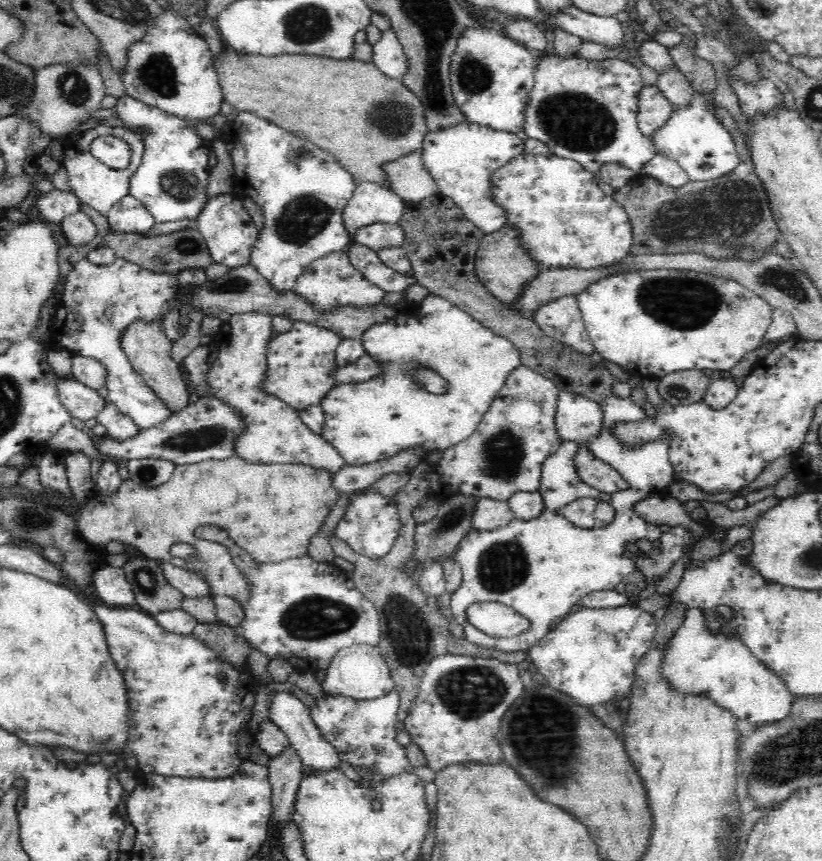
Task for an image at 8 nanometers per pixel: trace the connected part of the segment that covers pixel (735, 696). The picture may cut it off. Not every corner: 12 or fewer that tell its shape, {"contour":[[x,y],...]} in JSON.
{"contour":[[687,610],[662,672],[740,720],[786,720],[795,698],[740,639]]}

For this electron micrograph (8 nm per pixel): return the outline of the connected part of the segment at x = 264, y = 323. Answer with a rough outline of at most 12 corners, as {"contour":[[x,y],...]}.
{"contour":[[232,315],[214,398],[247,420],[235,440],[254,464],[347,465],[298,411],[260,391],[273,316]]}

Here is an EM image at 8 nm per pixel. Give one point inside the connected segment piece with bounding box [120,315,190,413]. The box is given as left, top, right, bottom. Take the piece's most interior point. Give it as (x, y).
(145, 343)

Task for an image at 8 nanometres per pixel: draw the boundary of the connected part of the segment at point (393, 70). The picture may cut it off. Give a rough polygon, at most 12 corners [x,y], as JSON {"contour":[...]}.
{"contour":[[392,28],[382,31],[373,61],[386,76],[403,80],[409,67]]}

